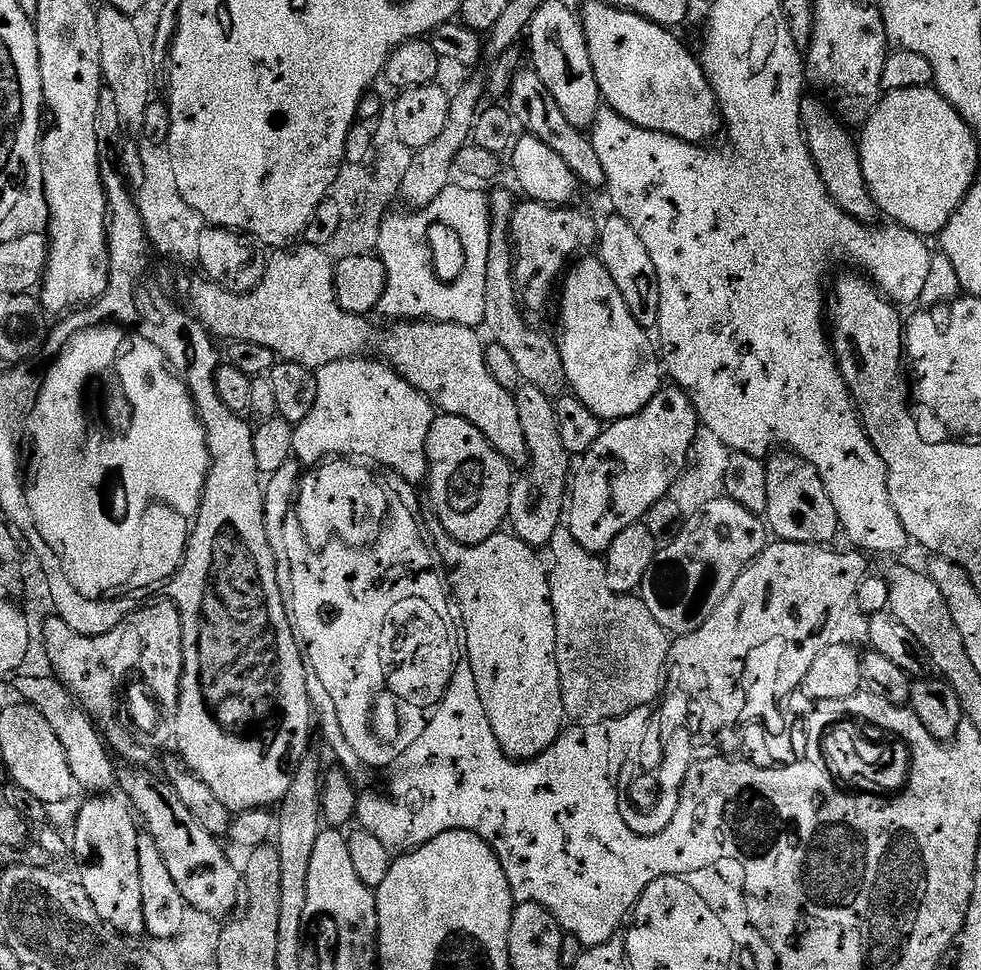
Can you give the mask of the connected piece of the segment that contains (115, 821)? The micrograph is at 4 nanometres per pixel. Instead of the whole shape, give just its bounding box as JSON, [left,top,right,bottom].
[70,795,146,938]

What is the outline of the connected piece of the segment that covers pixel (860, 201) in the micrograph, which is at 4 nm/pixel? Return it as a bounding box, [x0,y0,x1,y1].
[800,94,878,221]

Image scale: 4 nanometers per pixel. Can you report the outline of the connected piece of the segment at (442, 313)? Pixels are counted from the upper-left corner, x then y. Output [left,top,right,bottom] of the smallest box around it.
[378,186,492,326]

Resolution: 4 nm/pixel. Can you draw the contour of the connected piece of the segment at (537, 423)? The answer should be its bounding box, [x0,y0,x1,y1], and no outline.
[508,383,570,550]

